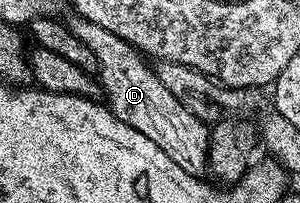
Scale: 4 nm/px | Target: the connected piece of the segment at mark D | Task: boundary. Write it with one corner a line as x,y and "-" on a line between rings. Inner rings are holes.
70,17
67,27
91,50
98,61
100,89
106,98
107,108
122,124
135,128
137,134
145,137
156,149
167,152
171,160
185,174
201,176
209,165
210,127
200,122
191,111
183,108
175,96
164,87
156,71
145,67
146,59
127,40
119,40
115,32
107,32
99,24
91,24
86,18

